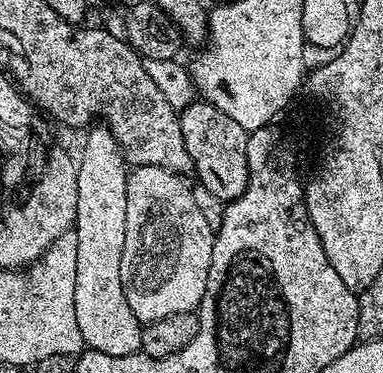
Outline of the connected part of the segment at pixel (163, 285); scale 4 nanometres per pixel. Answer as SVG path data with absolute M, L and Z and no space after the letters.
M135 166L128 171L127 189L125 190L125 250L121 250L121 286L125 290L125 302L129 302L129 310L137 314L137 318L143 324L153 322L157 318L166 318L168 314L181 314L182 312L195 312L198 309L201 298L205 294L205 286L209 278L209 262L213 262L213 246L216 233L213 224L207 221L205 213L199 209L191 188L186 184L184 177L178 172L170 172L157 166Z

